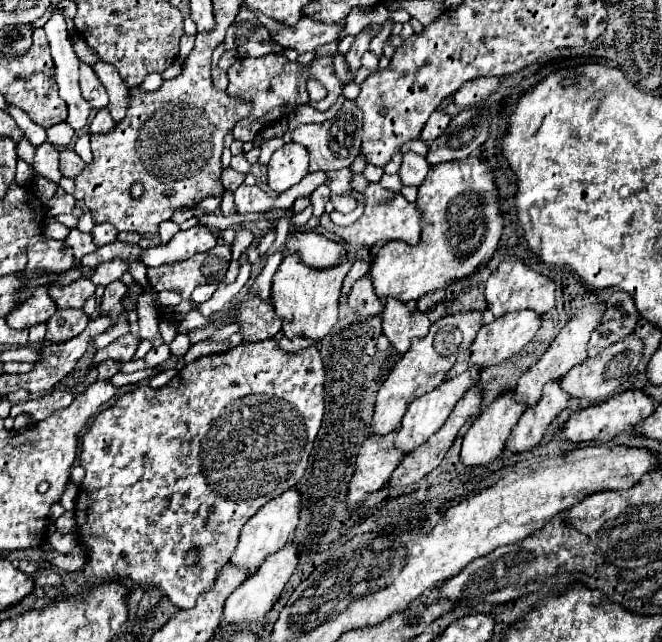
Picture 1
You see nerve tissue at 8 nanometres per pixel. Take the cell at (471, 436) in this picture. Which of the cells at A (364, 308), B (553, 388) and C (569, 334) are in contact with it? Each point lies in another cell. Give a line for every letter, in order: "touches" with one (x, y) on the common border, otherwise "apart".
A: apart
B: touches (513, 428)
C: touches (517, 400)

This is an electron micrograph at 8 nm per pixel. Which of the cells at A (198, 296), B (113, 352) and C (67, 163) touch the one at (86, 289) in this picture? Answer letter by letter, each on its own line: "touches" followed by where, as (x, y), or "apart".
A: apart
B: apart
C: apart

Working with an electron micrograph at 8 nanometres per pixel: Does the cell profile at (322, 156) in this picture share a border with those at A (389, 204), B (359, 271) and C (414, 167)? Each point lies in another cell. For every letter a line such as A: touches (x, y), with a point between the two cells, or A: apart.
A: apart
B: apart
C: apart

